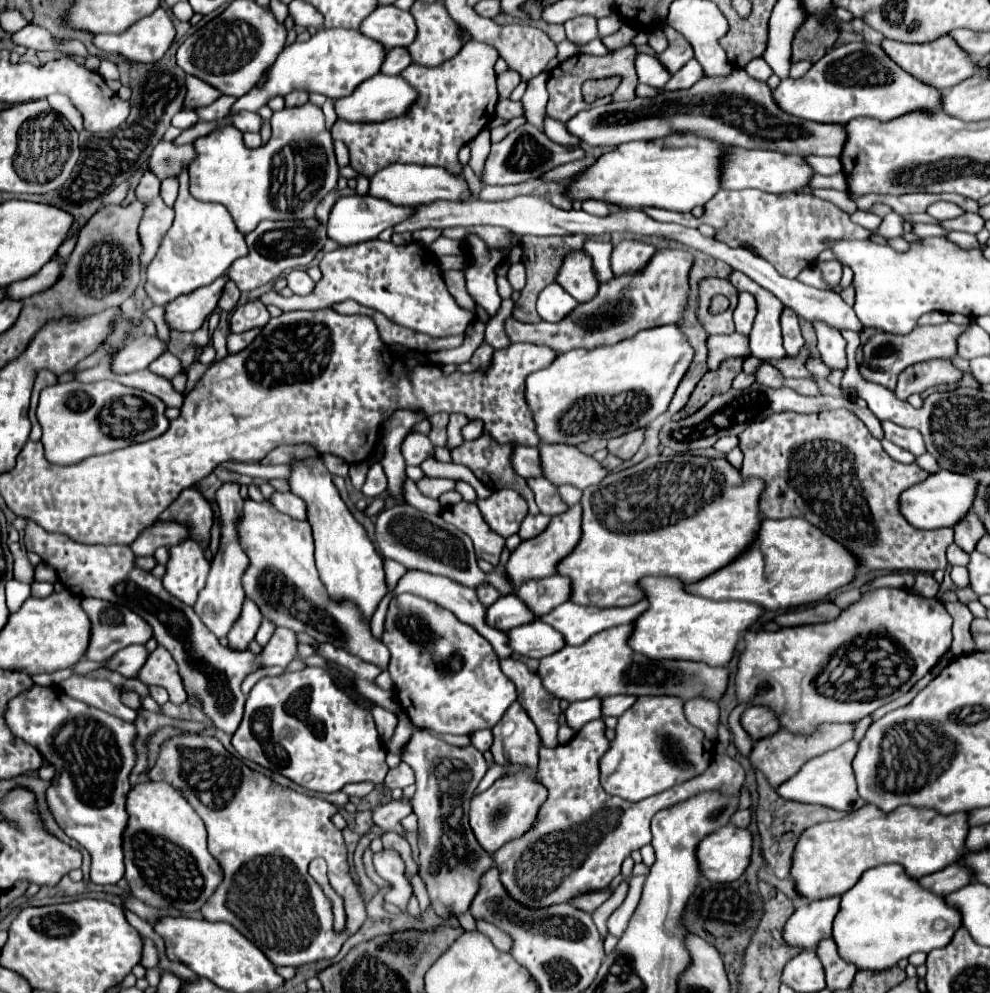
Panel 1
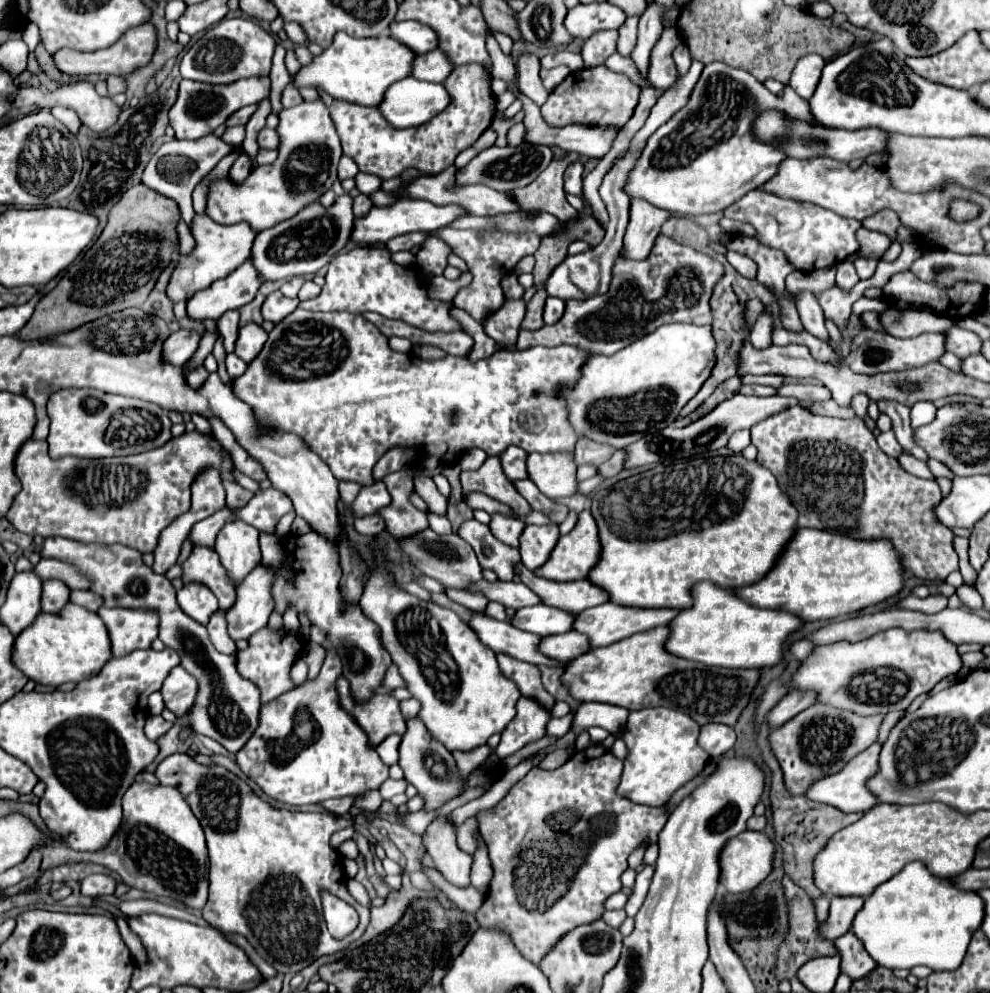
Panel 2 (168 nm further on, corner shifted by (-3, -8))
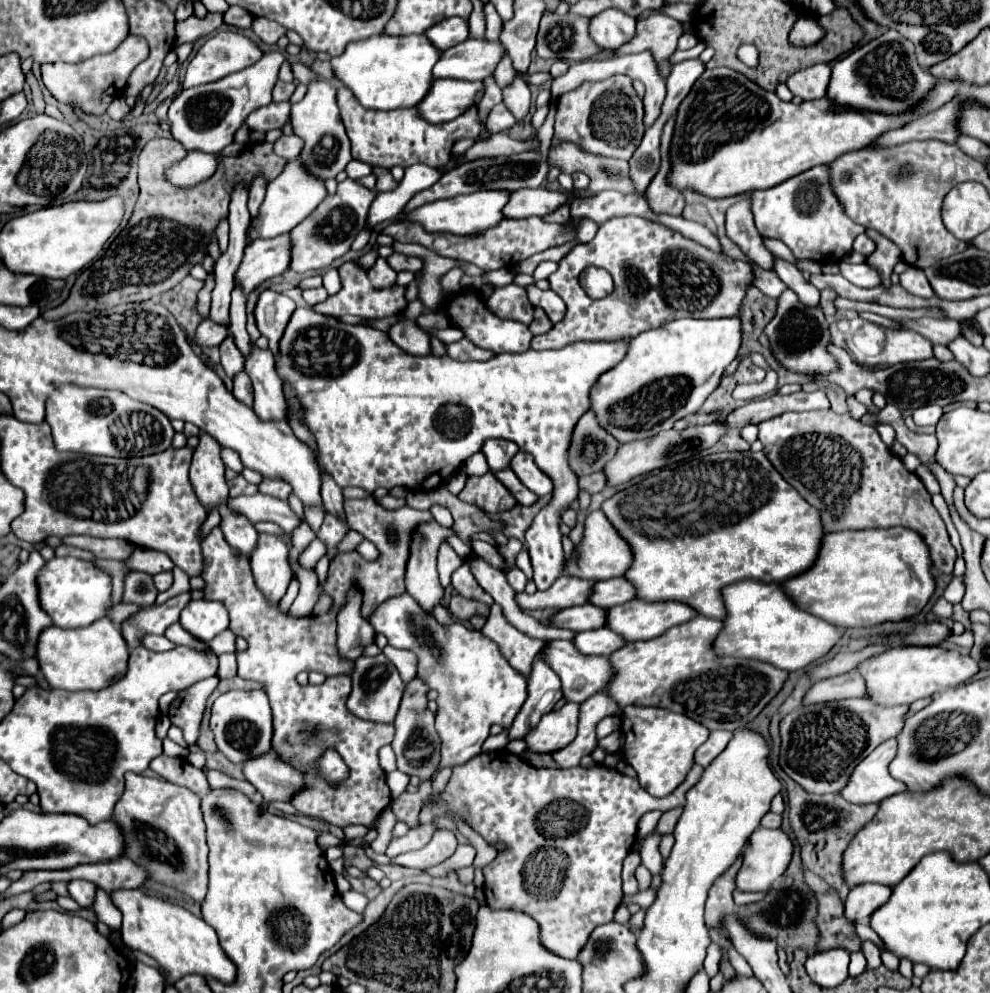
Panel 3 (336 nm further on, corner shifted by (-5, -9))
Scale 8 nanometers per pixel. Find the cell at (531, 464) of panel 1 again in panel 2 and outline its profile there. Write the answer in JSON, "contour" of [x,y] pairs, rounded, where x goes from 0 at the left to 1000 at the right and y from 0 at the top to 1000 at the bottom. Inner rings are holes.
{"contour":[[[514,450],[514,454],[510,454],[510,458],[506,458],[506,468],[508,468],[510,478],[516,484],[534,482],[534,476],[532,476],[532,456],[526,454],[524,450]]]}

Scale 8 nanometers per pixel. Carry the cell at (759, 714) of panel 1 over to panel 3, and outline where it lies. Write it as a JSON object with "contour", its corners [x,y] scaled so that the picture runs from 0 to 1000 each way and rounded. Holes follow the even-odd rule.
{"contour":[[[858,677],[823,687],[813,701],[813,709],[847,705],[847,703],[872,703],[872,701],[876,701],[876,691],[872,681],[868,677]]]}

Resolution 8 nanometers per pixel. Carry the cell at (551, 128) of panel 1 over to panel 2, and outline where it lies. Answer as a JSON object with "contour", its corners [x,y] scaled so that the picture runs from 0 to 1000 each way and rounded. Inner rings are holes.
{"contour":[[[581,162],[571,172],[571,192],[589,200],[589,164]]]}

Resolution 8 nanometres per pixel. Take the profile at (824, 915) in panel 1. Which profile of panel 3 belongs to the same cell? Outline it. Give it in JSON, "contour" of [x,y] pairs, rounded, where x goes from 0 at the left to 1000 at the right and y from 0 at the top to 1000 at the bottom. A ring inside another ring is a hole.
{"contour":[[[868,890],[860,894],[854,918],[858,926],[872,926],[878,924],[888,912],[892,912],[900,902],[900,894],[894,890]]]}

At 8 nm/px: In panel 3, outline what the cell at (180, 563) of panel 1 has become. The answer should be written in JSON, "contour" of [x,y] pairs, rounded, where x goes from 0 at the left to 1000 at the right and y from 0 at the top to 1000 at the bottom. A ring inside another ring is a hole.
{"contour":[[[193,604],[183,616],[181,628],[201,647],[213,647],[219,638],[231,632],[231,618],[225,608],[209,604]]]}

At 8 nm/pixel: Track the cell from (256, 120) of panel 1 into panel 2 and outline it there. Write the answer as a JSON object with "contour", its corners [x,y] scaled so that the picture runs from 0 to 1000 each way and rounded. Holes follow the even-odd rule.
{"contour":[[[266,128],[260,136],[260,144],[264,150],[280,150],[280,132],[278,130],[272,130],[272,128]]]}

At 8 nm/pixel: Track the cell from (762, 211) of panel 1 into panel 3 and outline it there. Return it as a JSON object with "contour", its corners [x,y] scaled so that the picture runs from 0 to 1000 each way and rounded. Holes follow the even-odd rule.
{"contour":[[[835,165],[817,169],[815,173],[809,173],[807,177],[801,177],[799,181],[793,181],[783,189],[763,191],[759,193],[759,201],[767,236],[773,240],[789,242],[807,262],[811,260],[825,264],[845,264],[860,254],[862,242],[870,234],[874,234],[870,226],[862,224],[852,213],[852,207],[839,189]]]}

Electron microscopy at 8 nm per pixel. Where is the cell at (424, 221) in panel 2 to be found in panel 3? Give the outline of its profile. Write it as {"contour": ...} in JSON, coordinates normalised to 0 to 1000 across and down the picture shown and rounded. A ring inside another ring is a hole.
{"contour":[[[484,191],[478,195],[470,195],[470,197],[441,201],[441,203],[421,209],[417,216],[411,218],[411,222],[427,226],[431,234],[454,234],[454,236],[464,236],[464,238],[490,234],[502,228],[510,220],[508,207],[514,203],[514,195],[516,195],[514,191]]]}

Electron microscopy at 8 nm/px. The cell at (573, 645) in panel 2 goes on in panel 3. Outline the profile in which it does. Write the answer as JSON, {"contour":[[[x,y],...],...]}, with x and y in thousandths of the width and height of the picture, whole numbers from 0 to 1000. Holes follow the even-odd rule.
{"contour":[[[615,632],[589,636],[579,647],[585,653],[585,657],[589,657],[589,659],[603,659],[603,661],[615,661],[621,655],[631,651],[629,640],[619,636],[619,634],[615,634]]]}

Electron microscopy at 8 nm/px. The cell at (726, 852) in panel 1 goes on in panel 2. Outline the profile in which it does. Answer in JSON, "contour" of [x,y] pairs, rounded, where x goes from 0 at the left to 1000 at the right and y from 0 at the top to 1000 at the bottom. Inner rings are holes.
{"contour":[[[751,837],[744,843],[738,843],[726,861],[726,871],[728,871],[726,889],[732,891],[734,899],[759,897],[761,893],[765,893],[765,889],[769,889],[769,885],[773,885],[773,881],[777,881],[777,875],[781,871],[781,859],[783,853],[779,845],[775,845],[767,837]]]}

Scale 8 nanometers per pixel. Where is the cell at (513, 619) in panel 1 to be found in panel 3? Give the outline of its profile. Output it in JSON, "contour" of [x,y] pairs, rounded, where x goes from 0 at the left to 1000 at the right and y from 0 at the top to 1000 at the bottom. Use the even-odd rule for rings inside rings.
{"contour":[[[591,608],[585,612],[573,612],[567,614],[563,620],[559,620],[559,628],[563,632],[575,632],[581,636],[591,636],[591,634],[603,634],[613,628],[613,614]]]}

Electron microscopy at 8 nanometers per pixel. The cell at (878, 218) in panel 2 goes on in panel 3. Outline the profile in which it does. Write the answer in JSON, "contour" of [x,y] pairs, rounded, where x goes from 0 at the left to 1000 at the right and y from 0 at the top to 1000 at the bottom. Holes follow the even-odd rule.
{"contour":[[[876,232],[876,238],[884,244],[884,254],[878,258],[876,266],[880,266],[880,270],[888,270],[888,274],[892,274],[892,278],[898,280],[902,268],[910,262],[910,252],[884,232]]]}

